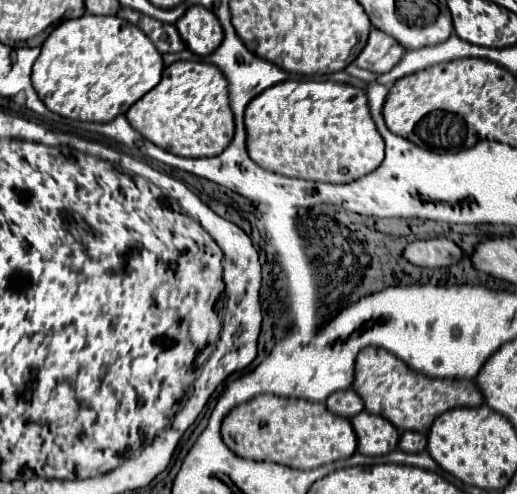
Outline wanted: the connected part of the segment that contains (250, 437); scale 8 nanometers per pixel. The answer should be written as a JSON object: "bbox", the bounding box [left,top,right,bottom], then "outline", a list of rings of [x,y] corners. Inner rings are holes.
{"bbox":[221,394,357,470],"outline":[[[271,394],[255,396],[235,406],[221,424],[221,438],[241,458],[279,462],[283,466],[311,470],[339,458],[349,458],[357,450],[357,436],[351,420],[335,416],[323,402],[279,398]]]}

